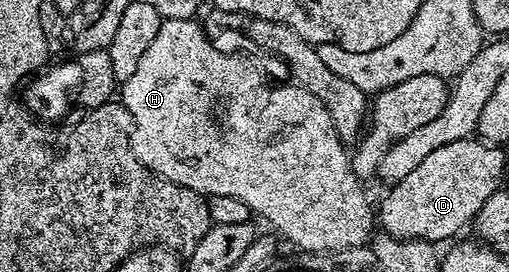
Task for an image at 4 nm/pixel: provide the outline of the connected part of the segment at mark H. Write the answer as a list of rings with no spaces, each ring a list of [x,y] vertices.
[[[194,20],[162,21],[160,32],[156,32],[156,40],[152,40],[152,45],[144,52],[136,72],[132,72],[132,77],[127,82],[121,83],[120,101],[128,108],[134,121],[130,131],[130,143],[135,156],[149,170],[155,170],[161,178],[186,186],[200,195],[236,196],[236,200],[244,200],[251,212],[255,215],[263,214],[292,245],[299,246],[299,251],[307,254],[327,254],[329,250],[347,250],[367,245],[376,230],[376,214],[372,206],[370,210],[370,202],[362,191],[363,179],[354,174],[351,155],[332,124],[332,116],[328,116],[328,108],[324,108],[324,104],[320,104],[320,100],[303,86],[266,86],[261,72],[248,59],[241,58],[238,54],[225,54],[220,47],[213,46],[196,23]]]

